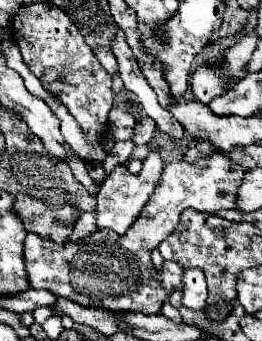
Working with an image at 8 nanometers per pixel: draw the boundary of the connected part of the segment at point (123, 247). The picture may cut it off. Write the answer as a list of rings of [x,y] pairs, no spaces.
[[[221,153],[203,157],[197,163],[171,163],[163,169],[159,185],[143,207],[137,221],[123,233],[95,231],[79,243],[55,245],[35,233],[25,239],[25,269],[29,287],[45,289],[53,295],[71,299],[83,307],[105,307],[109,311],[141,311],[145,315],[161,313],[161,303],[173,291],[181,291],[177,271],[157,273],[151,263],[151,251],[175,231],[183,209],[191,207],[203,213],[235,209],[235,187],[241,183],[245,169],[231,165]]]

